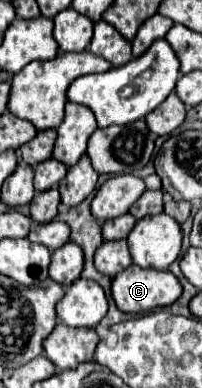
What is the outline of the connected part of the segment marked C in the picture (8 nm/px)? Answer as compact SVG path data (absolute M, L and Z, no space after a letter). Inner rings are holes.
M136 264L128 266L112 278L112 298L122 312L140 314L170 306L182 294L178 278L164 270L144 270Z

